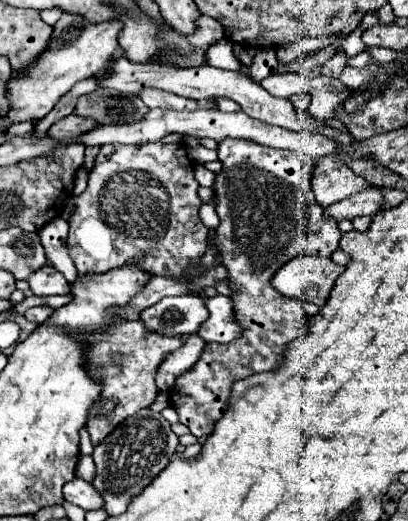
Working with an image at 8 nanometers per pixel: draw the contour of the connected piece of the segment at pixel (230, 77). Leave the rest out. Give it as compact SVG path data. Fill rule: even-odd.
M120 57L114 67L112 67L112 75L108 75L106 79L98 81L102 87L112 87L120 93L130 93L130 95L138 95L138 91L142 91L142 87L152 87L152 89L162 89L162 91L170 91L176 95L184 95L184 97L192 97L192 99L212 99L212 97L228 97L232 101L236 101L242 111L246 115L250 115L252 119L276 125L276 127L284 127L284 129L294 129L294 131L322 131L322 135L330 135L330 139L334 139L334 143L342 143L342 147L346 147L346 143L356 143L356 139L348 133L348 131L340 131L334 129L330 125L318 123L312 117L302 117L290 99L278 99L272 97L262 85L252 83L252 79L248 75L242 73L234 73L234 71L224 71L224 69L216 69L210 65L200 65L200 67L174 67L174 65L150 65L150 63L130 63L126 57Z

